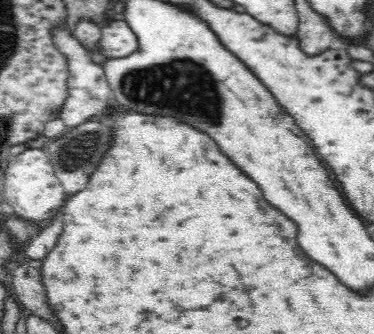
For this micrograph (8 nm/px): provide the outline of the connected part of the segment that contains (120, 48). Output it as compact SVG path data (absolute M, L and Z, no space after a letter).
M111 20L108 26L101 28L99 48L105 58L120 58L128 56L137 49L138 41L135 32L125 20Z

